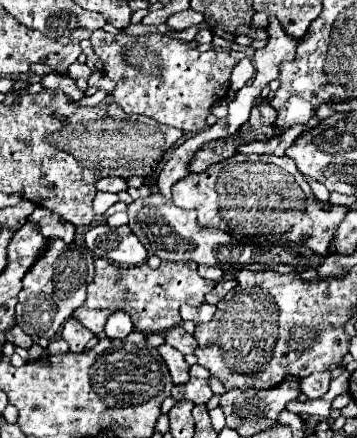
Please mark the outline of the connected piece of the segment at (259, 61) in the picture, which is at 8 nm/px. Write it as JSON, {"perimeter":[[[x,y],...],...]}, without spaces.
{"perimeter":[[[277,18],[269,20],[267,32],[269,32],[267,46],[263,50],[255,50],[255,54],[251,58],[251,62],[255,66],[253,82],[259,86],[267,86],[271,80],[277,78],[277,74],[279,74],[277,66],[285,60],[295,58],[295,48],[299,42],[299,40],[295,40],[283,32]]]}

